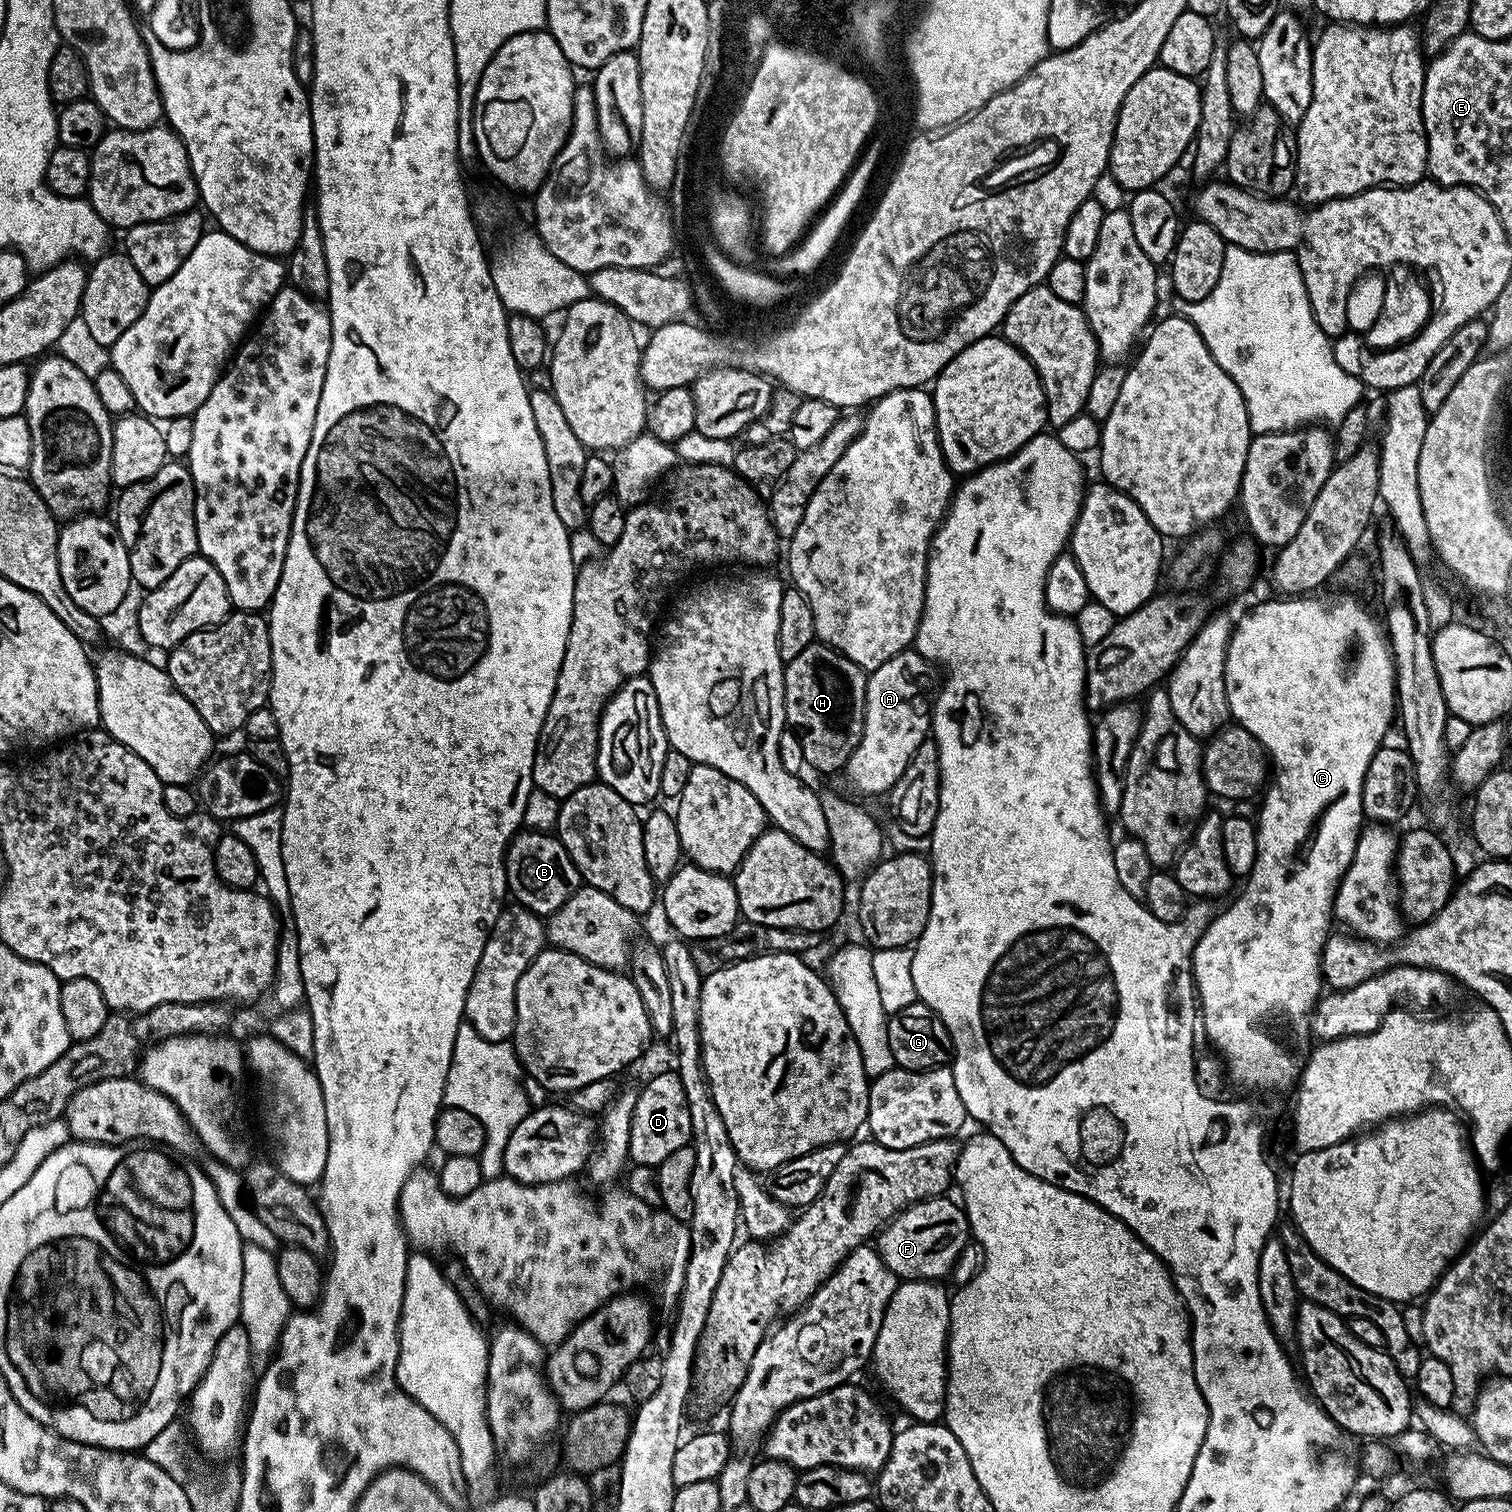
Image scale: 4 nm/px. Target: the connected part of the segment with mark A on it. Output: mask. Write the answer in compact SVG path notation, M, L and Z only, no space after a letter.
M909 650L894 654L882 666L867 673L866 706L864 707L864 733L854 750L850 754L846 765L848 780L860 792L868 796L880 796L891 793L893 786L906 774L906 766L910 766L910 758L914 758L914 750L922 746L922 742L929 739L932 730L932 701L938 691L937 669L922 653Z

